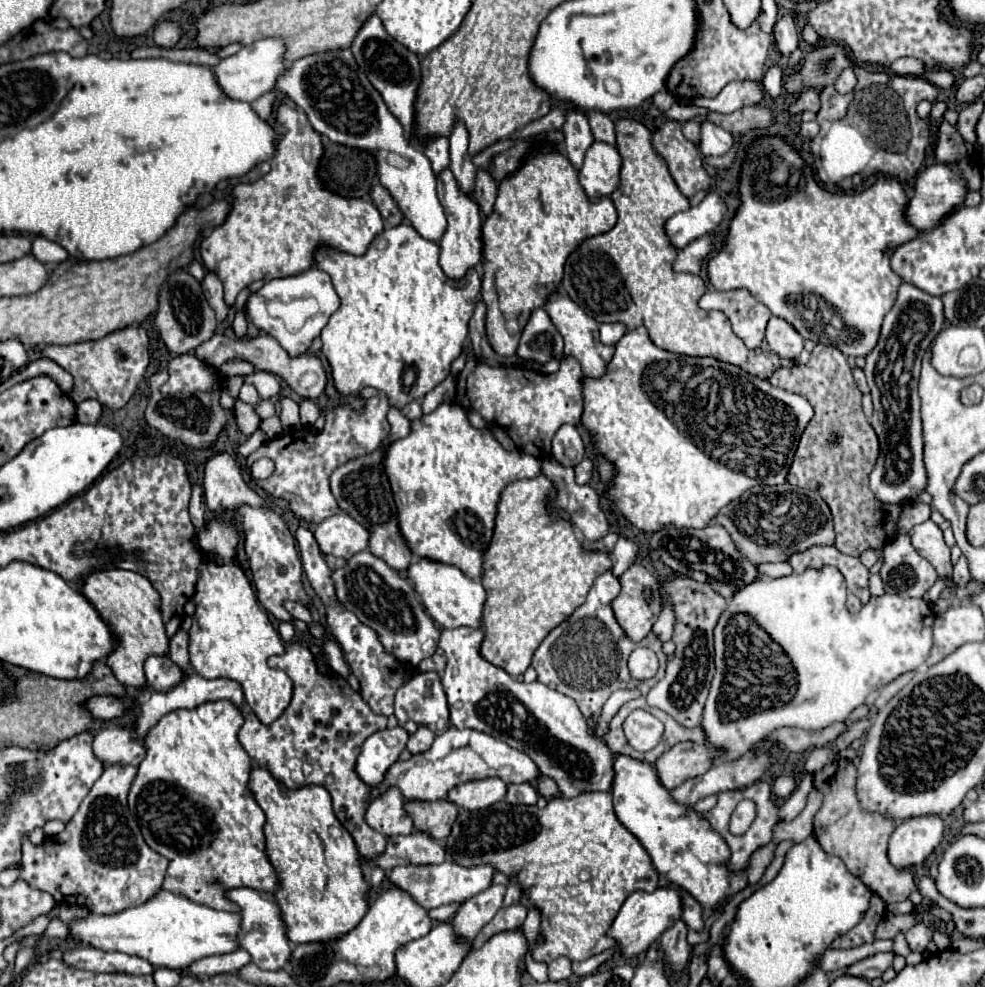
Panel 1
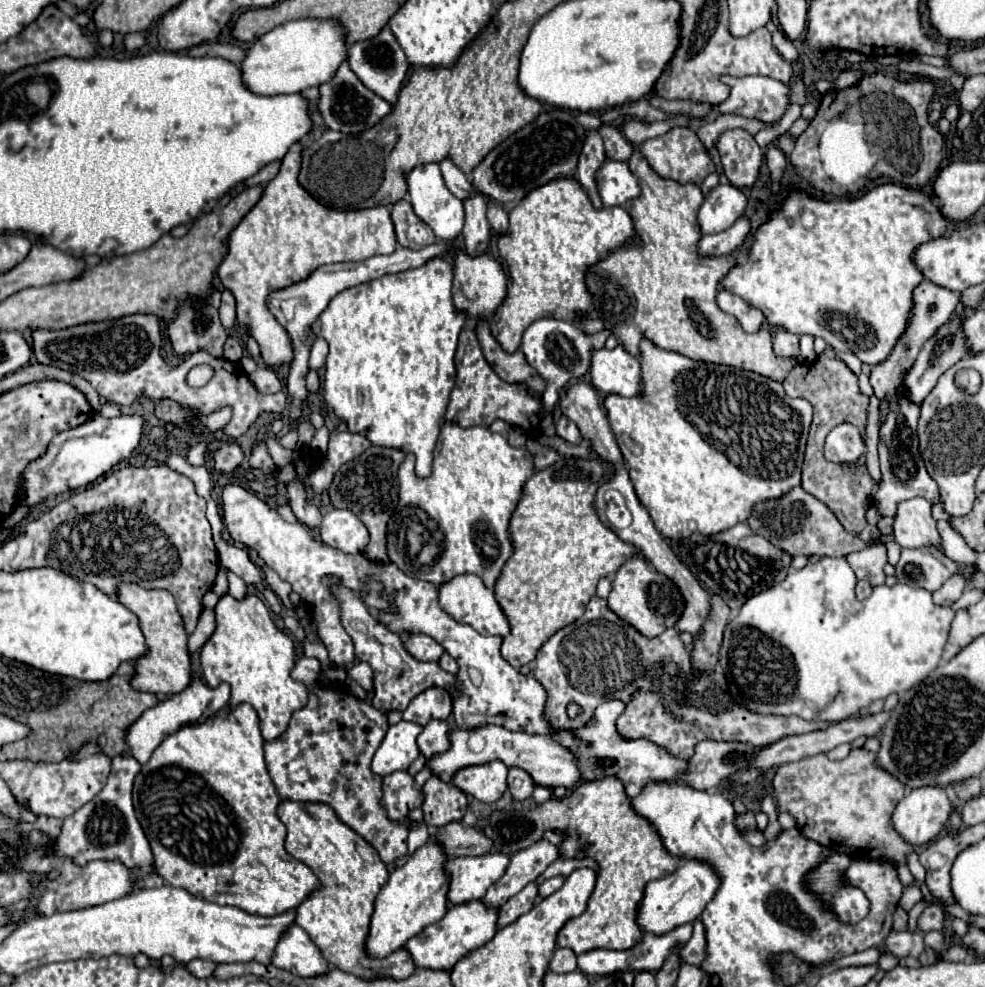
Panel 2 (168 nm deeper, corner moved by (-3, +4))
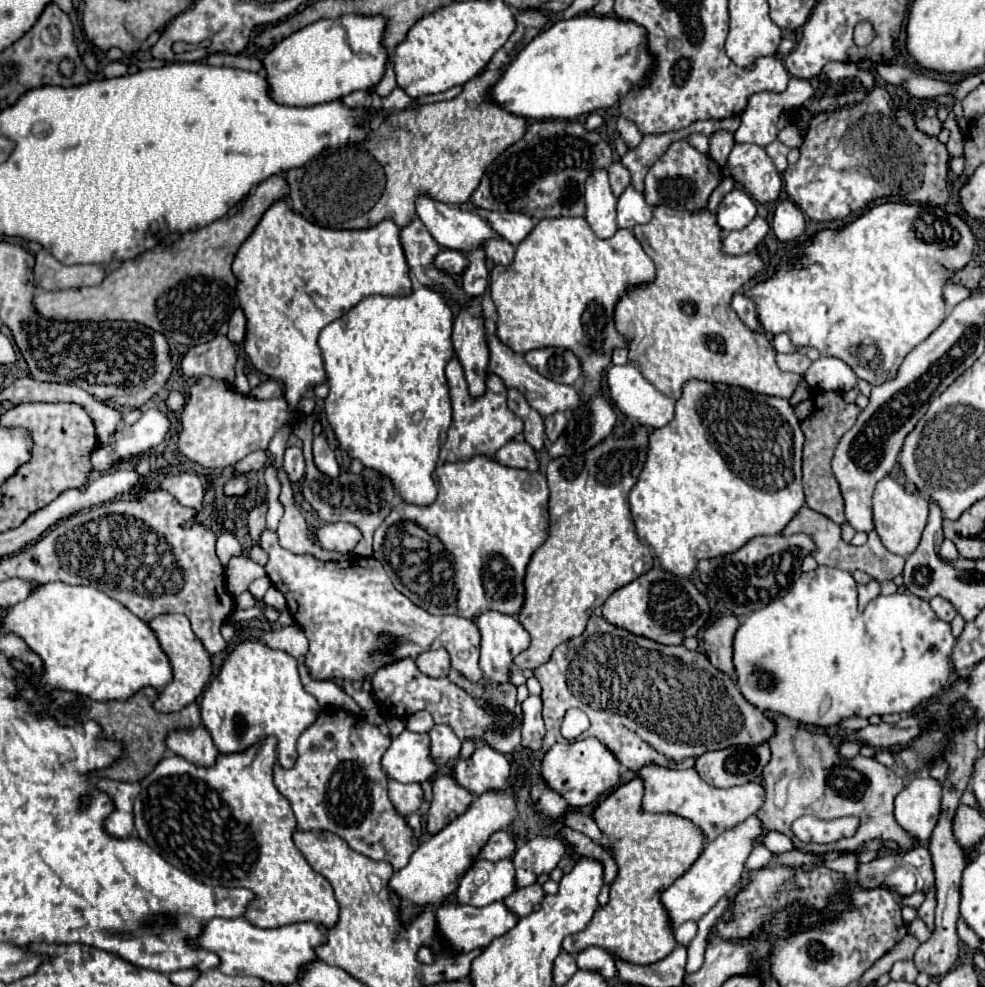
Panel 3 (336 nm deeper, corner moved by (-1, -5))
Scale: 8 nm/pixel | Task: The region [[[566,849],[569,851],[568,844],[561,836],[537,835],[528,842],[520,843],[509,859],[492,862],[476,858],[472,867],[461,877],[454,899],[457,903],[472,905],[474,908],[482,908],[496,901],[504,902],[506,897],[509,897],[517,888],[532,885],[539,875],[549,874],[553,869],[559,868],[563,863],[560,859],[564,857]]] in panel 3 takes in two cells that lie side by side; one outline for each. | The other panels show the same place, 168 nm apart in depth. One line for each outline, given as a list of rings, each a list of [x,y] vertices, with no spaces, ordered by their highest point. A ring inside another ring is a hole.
[[[541,836],[530,839],[518,845],[513,853],[512,862],[516,872],[517,888],[532,885],[539,875],[552,872],[559,868],[563,861],[566,849],[569,851],[567,842],[561,836]]]
[[[476,858],[472,867],[461,877],[454,899],[463,905],[482,908],[496,901],[504,902],[516,889],[512,858],[495,862]]]

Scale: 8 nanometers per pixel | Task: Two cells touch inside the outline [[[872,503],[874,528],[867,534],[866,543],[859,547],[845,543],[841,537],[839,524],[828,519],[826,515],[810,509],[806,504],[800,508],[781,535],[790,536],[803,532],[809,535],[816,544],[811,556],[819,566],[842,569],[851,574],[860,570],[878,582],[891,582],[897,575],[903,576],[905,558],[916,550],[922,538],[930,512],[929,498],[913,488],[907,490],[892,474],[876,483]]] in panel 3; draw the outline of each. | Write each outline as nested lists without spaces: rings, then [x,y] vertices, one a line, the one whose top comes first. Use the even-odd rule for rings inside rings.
[[[895,475],[883,477],[876,483],[872,494],[873,524],[875,532],[882,541],[882,545],[895,555],[907,558],[916,550],[922,538],[926,521],[929,517],[929,498],[921,491],[907,490],[901,482],[895,479]]]
[[[804,504],[800,508],[798,514],[794,516],[792,521],[784,528],[784,532],[781,535],[790,536],[797,535],[797,533],[806,533],[816,544],[816,549],[812,552],[811,556],[818,562],[819,566],[833,567],[848,571],[848,573],[854,573],[854,571],[860,570],[870,575],[871,578],[878,580],[878,582],[891,582],[897,575],[903,576],[903,570],[905,567],[905,557],[890,553],[882,541],[879,541],[879,537],[875,530],[867,534],[867,541],[864,545],[855,547],[845,543],[841,537],[841,527],[839,524],[834,523],[832,519],[828,519],[826,515],[810,509],[810,507]]]

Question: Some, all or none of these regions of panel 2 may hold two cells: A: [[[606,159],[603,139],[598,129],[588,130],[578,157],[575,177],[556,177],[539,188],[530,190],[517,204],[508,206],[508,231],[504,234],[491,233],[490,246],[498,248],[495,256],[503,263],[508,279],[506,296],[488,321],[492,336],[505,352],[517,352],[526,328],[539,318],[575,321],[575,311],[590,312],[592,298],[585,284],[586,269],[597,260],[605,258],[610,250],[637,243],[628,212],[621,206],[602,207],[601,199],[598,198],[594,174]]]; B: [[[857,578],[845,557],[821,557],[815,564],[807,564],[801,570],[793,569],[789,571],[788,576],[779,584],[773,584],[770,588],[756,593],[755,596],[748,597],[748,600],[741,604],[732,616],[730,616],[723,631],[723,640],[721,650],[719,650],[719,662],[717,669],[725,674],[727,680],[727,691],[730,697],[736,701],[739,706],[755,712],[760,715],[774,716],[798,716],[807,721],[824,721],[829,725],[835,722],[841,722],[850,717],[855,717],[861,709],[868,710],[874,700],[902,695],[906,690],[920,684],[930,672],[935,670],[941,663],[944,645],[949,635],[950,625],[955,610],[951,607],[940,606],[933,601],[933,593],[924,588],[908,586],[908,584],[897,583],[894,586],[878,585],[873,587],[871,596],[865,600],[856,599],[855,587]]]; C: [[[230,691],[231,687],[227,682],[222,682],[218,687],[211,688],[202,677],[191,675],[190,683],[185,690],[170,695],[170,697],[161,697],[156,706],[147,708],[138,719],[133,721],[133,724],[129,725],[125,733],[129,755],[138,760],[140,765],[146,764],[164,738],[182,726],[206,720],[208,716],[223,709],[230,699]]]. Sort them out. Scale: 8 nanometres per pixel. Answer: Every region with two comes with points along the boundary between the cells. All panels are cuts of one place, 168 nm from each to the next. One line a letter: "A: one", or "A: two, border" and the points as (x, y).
A: two, border (575, 176), (581, 187), (588, 194), (591, 203), (597, 208), (603, 208)
B: one
C: one

